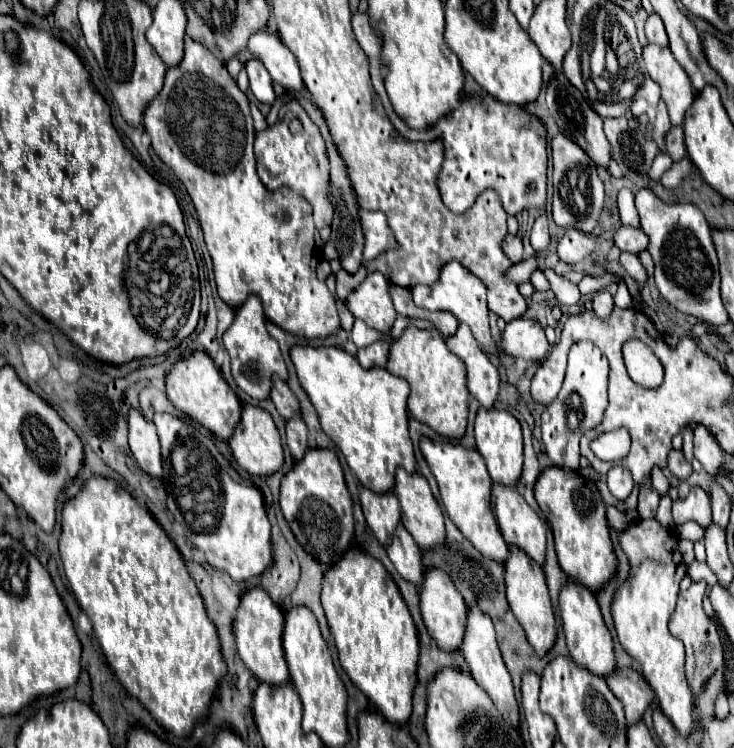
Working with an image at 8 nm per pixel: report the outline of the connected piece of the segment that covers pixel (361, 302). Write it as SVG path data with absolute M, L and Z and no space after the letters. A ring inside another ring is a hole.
M372 272L366 280L348 296L348 310L362 318L370 328L382 334L382 340L390 340L390 330L396 320L396 310L390 298L390 284L380 272Z

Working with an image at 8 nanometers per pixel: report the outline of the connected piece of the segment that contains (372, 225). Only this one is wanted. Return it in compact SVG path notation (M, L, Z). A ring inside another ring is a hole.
M362 206L360 208L360 222L364 232L364 258L372 260L382 254L388 246L392 246L392 234L386 228L386 218L382 212L372 212Z

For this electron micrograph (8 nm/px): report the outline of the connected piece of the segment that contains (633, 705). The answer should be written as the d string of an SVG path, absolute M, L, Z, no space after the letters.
M618 668L606 678L610 690L620 698L626 712L628 726L634 726L642 720L644 712L654 704L656 696L648 682L632 668Z

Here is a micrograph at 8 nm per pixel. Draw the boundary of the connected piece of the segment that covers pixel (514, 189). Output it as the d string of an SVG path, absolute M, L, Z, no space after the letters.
M356 12L352 16L352 28L354 34L366 52L370 60L370 76L372 84L382 100L382 106L398 134L408 140L436 140L440 138L444 142L444 162L438 172L438 192L448 210L454 214L462 214L468 210L476 196L484 188L496 188L500 194L502 206L506 214L516 216L516 212L522 212L524 206L532 206L538 210L544 210L546 202L546 130L520 106L508 106L492 98L490 94L478 94L474 98L464 98L460 108L452 112L450 116L442 118L436 128L426 130L412 130L408 128L398 114L394 114L392 104L388 100L388 94L384 88L384 68L382 66L382 54L380 54L380 36L370 26L368 14Z

